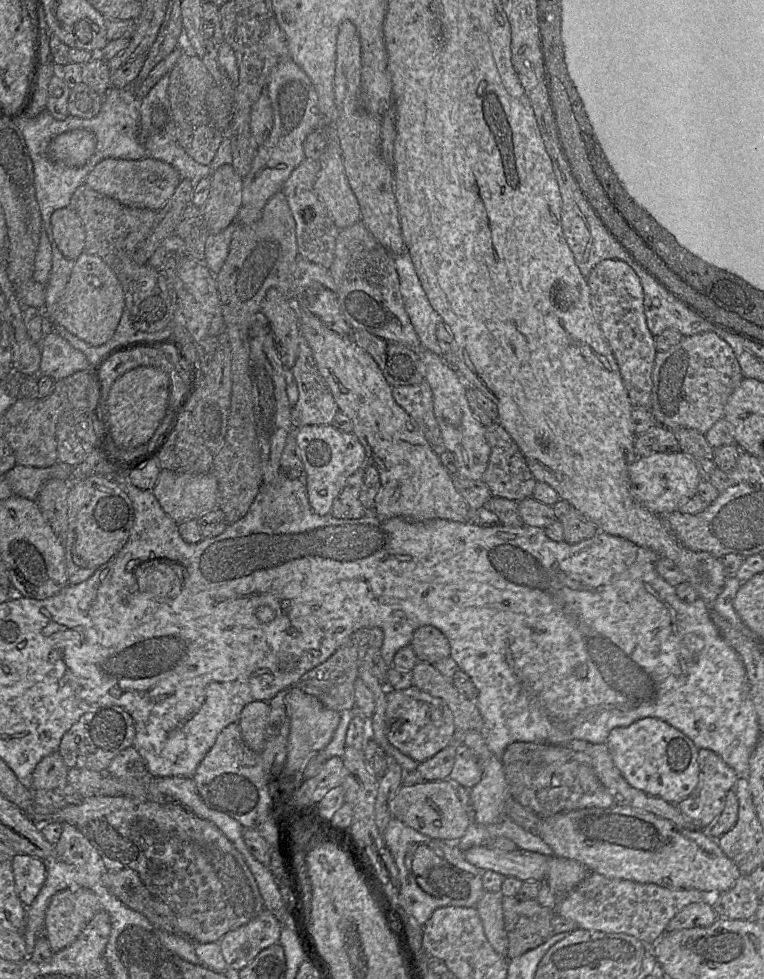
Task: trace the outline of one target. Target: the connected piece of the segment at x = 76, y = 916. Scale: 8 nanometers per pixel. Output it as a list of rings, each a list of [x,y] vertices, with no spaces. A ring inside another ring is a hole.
[[[89,889],[57,892],[49,903],[44,926],[52,952],[57,953],[72,944],[101,910],[97,895]]]

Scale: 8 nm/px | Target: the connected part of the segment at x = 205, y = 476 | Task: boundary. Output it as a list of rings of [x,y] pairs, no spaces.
[[[161,470],[152,492],[164,512],[177,524],[197,519],[218,507],[218,482],[211,473],[190,474]]]

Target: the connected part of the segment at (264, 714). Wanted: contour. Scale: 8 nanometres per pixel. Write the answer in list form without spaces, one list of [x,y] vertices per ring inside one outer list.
[[[254,701],[244,707],[237,722],[244,742],[254,752],[261,753],[264,748],[269,713],[268,702]]]

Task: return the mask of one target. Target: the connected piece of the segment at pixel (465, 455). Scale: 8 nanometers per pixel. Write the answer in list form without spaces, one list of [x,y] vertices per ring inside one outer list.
[[[420,349],[423,375],[433,393],[434,415],[443,437],[443,445],[456,457],[457,474],[471,480],[481,480],[488,467],[491,454],[486,440],[485,427],[472,413],[468,398],[467,384],[454,367],[429,350]]]

